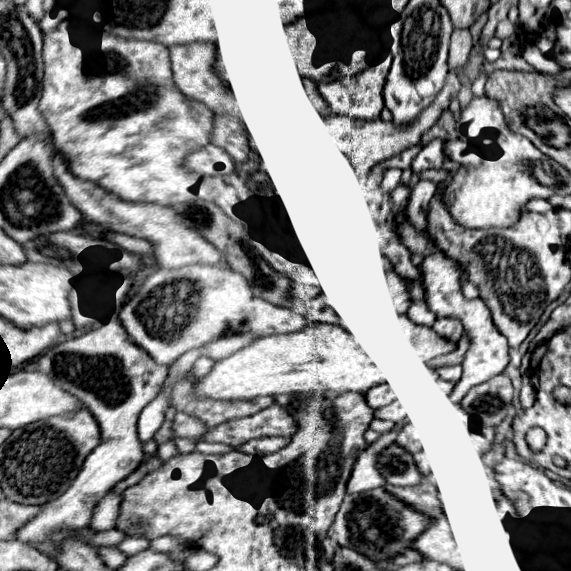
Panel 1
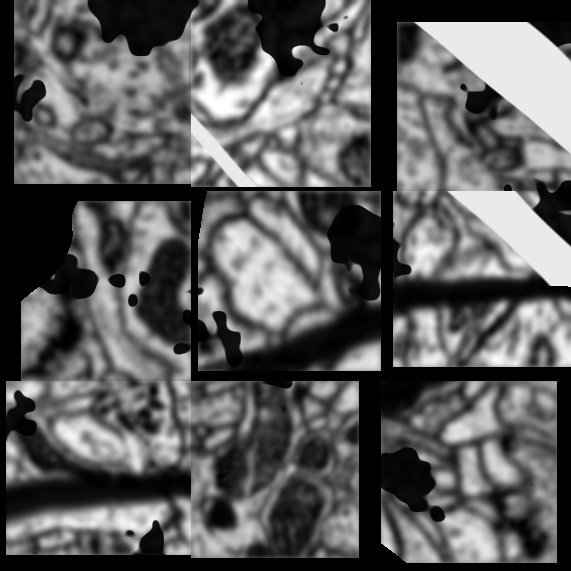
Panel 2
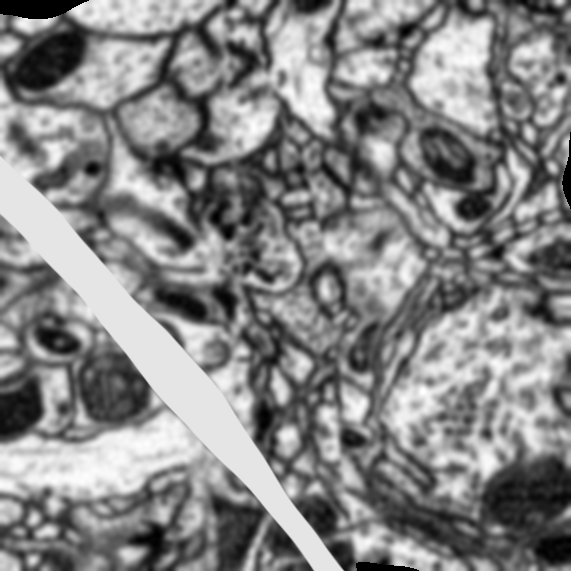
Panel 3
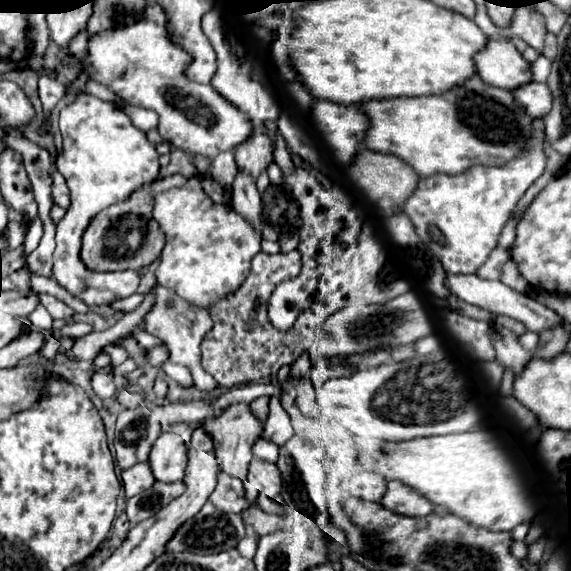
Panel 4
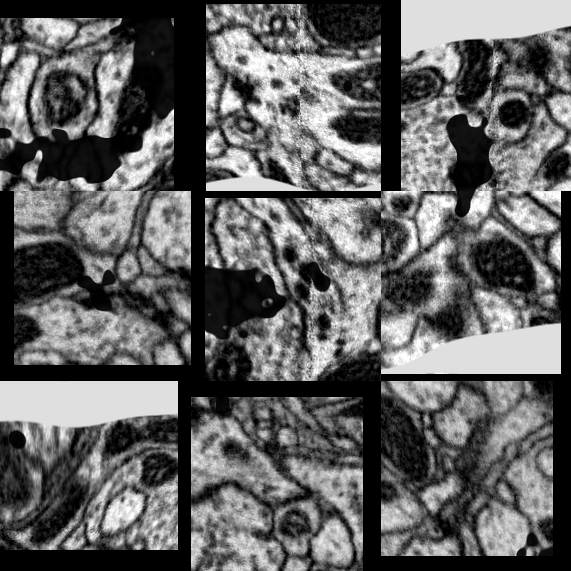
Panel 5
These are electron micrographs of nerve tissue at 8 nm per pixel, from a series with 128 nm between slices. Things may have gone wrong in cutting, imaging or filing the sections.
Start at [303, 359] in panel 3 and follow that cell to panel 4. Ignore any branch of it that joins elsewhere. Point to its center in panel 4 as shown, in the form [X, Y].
[234, 432]

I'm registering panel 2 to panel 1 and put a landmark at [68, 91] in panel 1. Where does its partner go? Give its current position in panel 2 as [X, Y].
[159, 291]

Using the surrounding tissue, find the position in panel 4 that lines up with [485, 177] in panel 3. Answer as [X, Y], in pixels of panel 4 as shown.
[80, 258]

